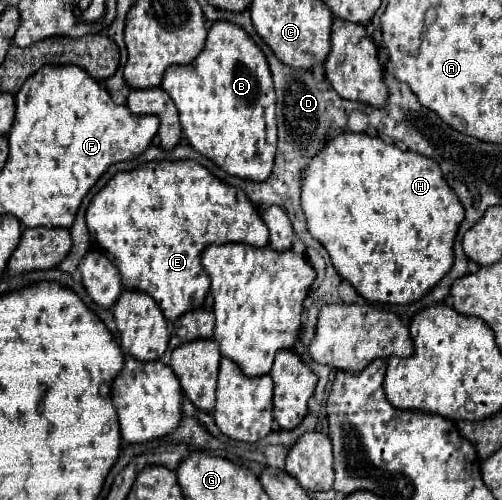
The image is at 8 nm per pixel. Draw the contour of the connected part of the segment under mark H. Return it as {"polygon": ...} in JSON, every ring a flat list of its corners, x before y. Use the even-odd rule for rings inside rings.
{"polygon":[[339,133,333,139,329,139,329,143,303,169,301,207,303,207,305,219,307,219,309,233,327,249,331,261,333,261,333,267,337,269,341,279,347,279,357,289,357,293,361,297,365,297,367,301,413,303,413,301,421,299,431,287,435,287,453,265,453,241,455,241,455,233,463,221,463,205,459,203,457,195,447,185,447,181,443,179,443,173,433,159,423,157,423,155,413,153,413,151,403,151,395,143,387,143,381,137,373,137,369,133]]}

